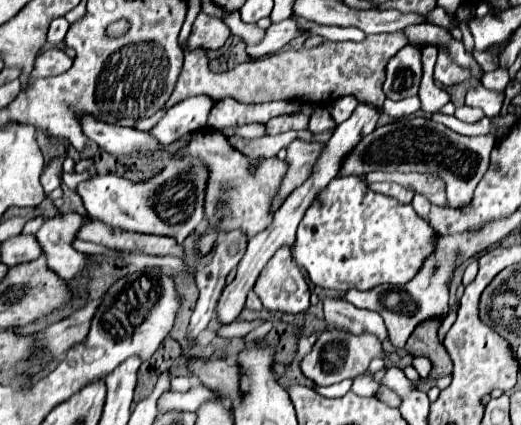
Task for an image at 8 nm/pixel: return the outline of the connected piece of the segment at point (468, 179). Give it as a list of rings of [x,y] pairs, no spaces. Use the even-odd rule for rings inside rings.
[[[405,117],[403,121],[399,119],[395,123],[377,127],[371,135],[367,135],[345,159],[339,175],[367,175],[371,171],[433,173],[441,177],[447,185],[449,207],[461,209],[471,203],[473,191],[489,167],[489,155],[493,147],[495,147],[493,135],[463,137],[431,119]]]

